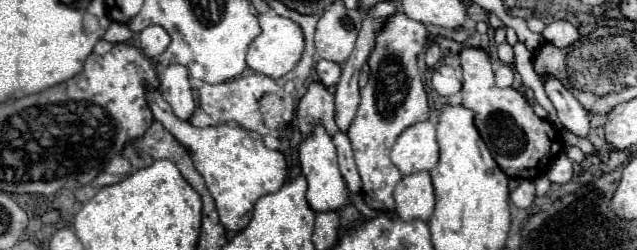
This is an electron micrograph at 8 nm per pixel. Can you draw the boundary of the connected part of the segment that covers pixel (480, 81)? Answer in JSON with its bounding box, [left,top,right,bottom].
[459,47,563,179]

